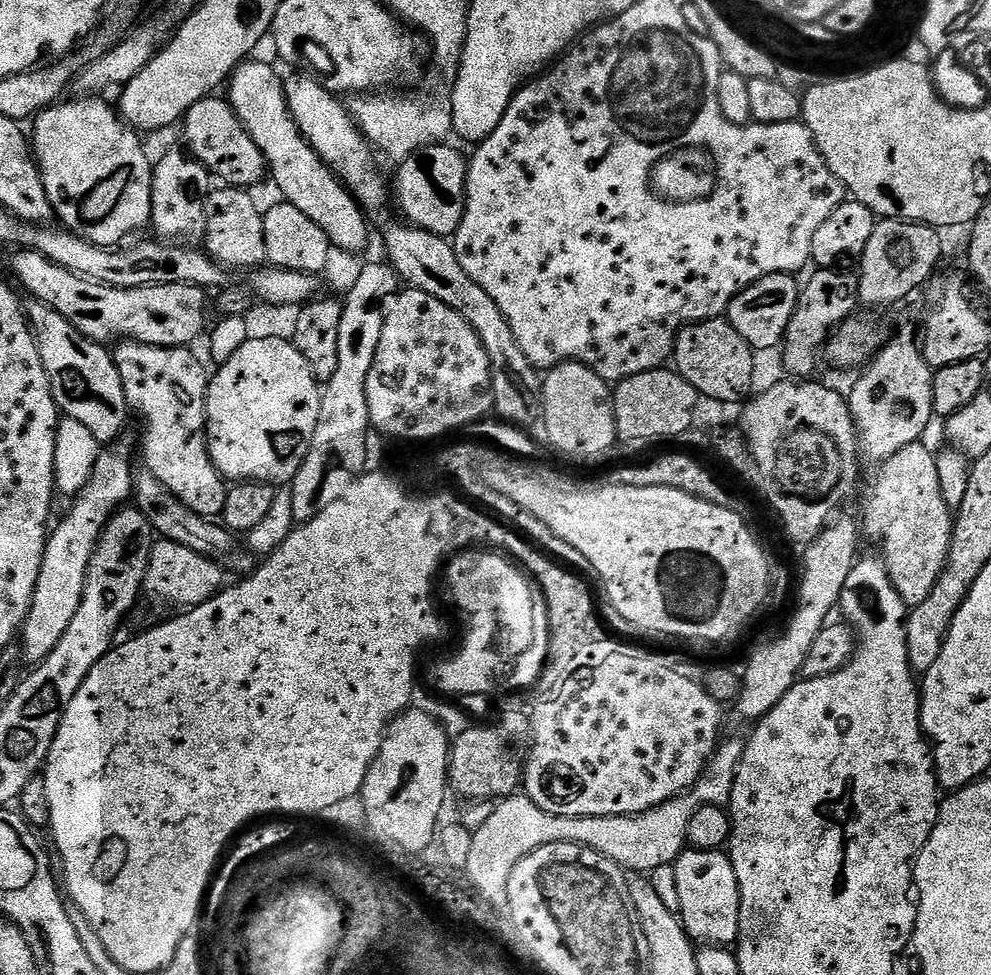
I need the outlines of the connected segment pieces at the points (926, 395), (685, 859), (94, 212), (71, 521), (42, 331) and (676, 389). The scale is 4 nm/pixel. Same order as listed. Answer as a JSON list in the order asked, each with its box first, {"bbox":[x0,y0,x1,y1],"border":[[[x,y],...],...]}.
[{"bbox":[846,324,934,465],"border":[[[912,324],[902,325],[890,344],[882,348],[861,371],[862,376],[846,396],[855,422],[859,455],[863,461],[876,465],[889,460],[898,450],[917,443],[934,420],[934,370],[918,345],[918,328]]]},{"bbox":[672,846,740,946],"border":[[[688,846],[672,868],[678,886],[678,915],[688,935],[700,946],[735,945],[740,917],[740,891],[727,851]]]},{"bbox":[30,98,153,250],"border":[[[71,98],[65,104],[63,102],[55,102],[42,112],[36,113],[31,121],[32,132],[30,128],[30,147],[35,155],[36,164],[40,168],[40,177],[42,178],[42,186],[46,186],[46,194],[52,203],[53,213],[60,216],[59,223],[63,225],[69,232],[75,232],[77,236],[81,236],[83,240],[88,240],[92,244],[97,244],[99,248],[109,250],[115,249],[117,246],[123,245],[124,240],[131,232],[140,232],[143,228],[147,229],[152,222],[152,170],[153,161],[148,161],[148,156],[144,153],[144,148],[140,145],[141,137],[129,125],[125,124],[123,119],[118,115],[117,109],[112,108],[106,101],[100,100],[104,98]]]},{"bbox":[22,450,134,665],"border":[[[112,450],[97,451],[94,470],[86,486],[76,493],[71,501],[72,509],[65,514],[64,521],[51,529],[48,544],[44,548],[36,593],[22,629],[22,656],[25,661],[29,660],[29,665],[42,663],[54,650],[54,646],[58,646],[58,638],[66,634],[82,602],[86,570],[90,566],[96,543],[100,541],[108,519],[125,507],[133,495],[134,467],[128,461],[127,454],[108,451]]]},{"bbox":[26,300,130,446],"border":[[[32,300],[26,308],[28,326],[38,346],[38,358],[46,370],[50,382],[50,394],[57,409],[64,412],[73,424],[86,426],[94,434],[97,445],[108,446],[120,436],[124,423],[130,417],[126,402],[126,390],[118,374],[118,366],[112,361],[112,352],[103,343],[86,338],[58,310],[46,306],[40,300]]]},{"bbox":[611,366,698,440],"border":[[[668,366],[646,370],[619,381],[611,393],[612,413],[616,419],[616,435],[619,439],[664,440],[667,436],[680,436],[692,424],[696,412],[698,394],[686,378]]]}]

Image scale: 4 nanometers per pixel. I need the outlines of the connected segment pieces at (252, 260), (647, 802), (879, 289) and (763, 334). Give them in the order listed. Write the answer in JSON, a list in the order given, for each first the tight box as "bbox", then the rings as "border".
[{"bbox":[203,186,266,270],"border":[[[216,186],[209,191],[204,203],[203,251],[225,269],[255,270],[266,261],[264,212],[256,205],[251,191],[231,186]]]},{"bbox":[522,651,722,816],"border":[[[609,651],[608,657],[602,662],[578,670],[566,683],[561,686],[556,695],[539,701],[533,712],[530,712],[532,730],[530,733],[530,747],[528,758],[524,761],[524,779],[522,792],[531,798],[542,810],[550,814],[563,816],[629,816],[650,810],[667,800],[694,786],[694,782],[704,774],[704,767],[716,752],[716,745],[720,736],[720,712],[722,706],[698,682],[694,682],[684,675],[679,667],[671,668],[663,664],[656,656],[647,656],[644,652],[616,652]]]},{"bbox":[858,219,942,308],"border":[[[877,219],[870,242],[866,242],[866,250],[858,258],[859,303],[884,308],[906,299],[915,288],[922,287],[942,264],[941,243],[936,231],[929,224],[915,224],[912,220]]]},{"bbox":[726,272,801,352],"border":[[[787,272],[770,274],[766,278],[758,278],[746,290],[742,290],[728,303],[726,319],[729,324],[746,338],[753,350],[764,352],[767,348],[779,349],[784,343],[784,335],[790,326],[790,318],[796,313],[796,303],[800,297],[801,285],[796,284],[797,277]]]}]

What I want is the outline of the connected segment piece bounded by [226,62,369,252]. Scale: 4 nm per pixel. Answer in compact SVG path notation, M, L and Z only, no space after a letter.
M245 62L232 73L227 85L226 99L236 111L242 126L254 138L266 165L267 175L272 176L281 192L283 203L294 206L322 229L322 234L332 243L333 249L344 252L360 252L368 244L368 220L363 208L356 203L344 181L328 167L306 142L298 130L298 124L290 114L288 99L284 93L285 81L268 64Z

